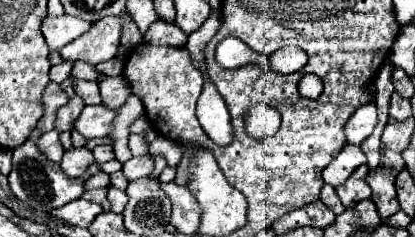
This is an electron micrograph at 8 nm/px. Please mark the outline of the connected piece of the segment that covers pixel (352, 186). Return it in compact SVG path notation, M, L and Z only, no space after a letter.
M364 163L346 179L346 183L336 187L336 193L346 209L354 207L356 203L360 203L362 199L368 199L372 195L370 187L366 183L366 175L368 175L368 165Z

